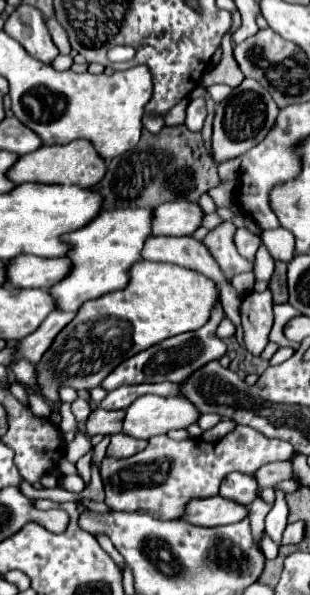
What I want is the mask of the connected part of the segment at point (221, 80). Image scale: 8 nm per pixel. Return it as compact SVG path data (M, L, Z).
M226 36L226 40L222 42L222 58L212 72L202 76L202 86L208 88L212 84L228 84L230 88L236 88L236 86L240 86L242 80L244 80L244 76L232 56L232 40L230 40L230 36Z

